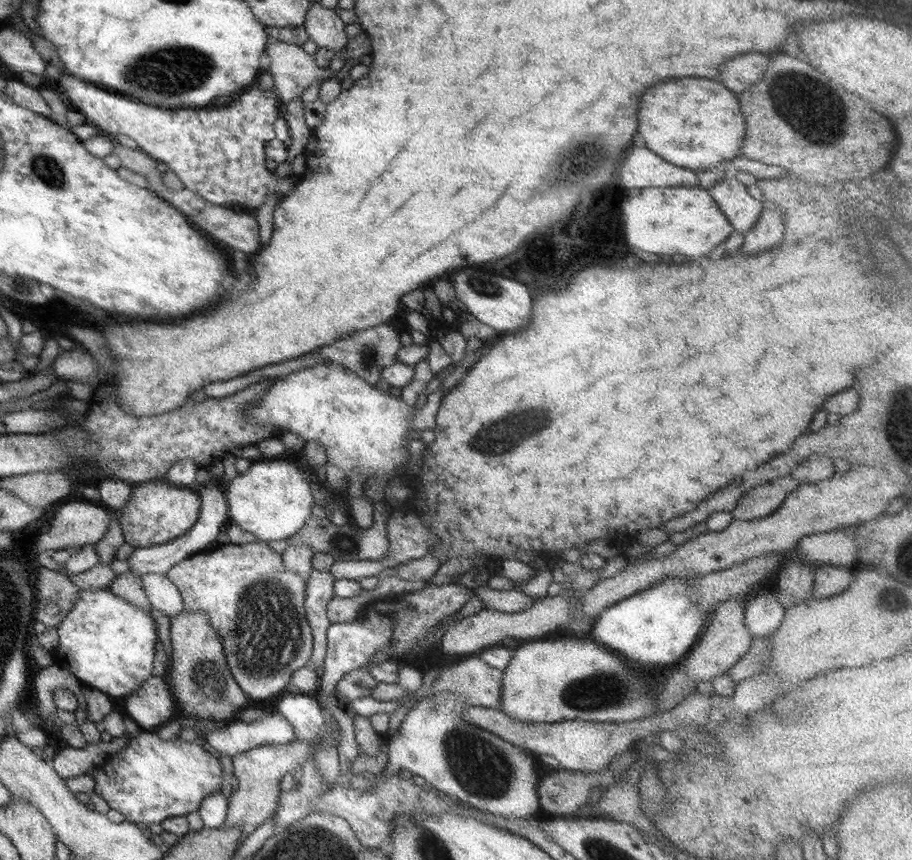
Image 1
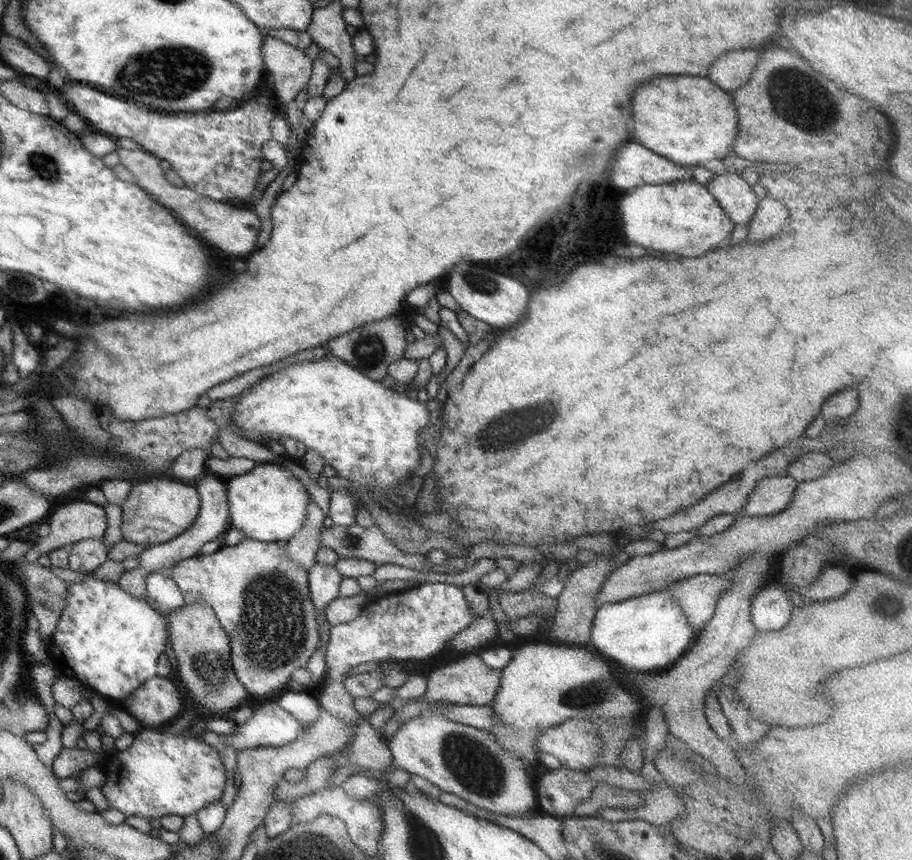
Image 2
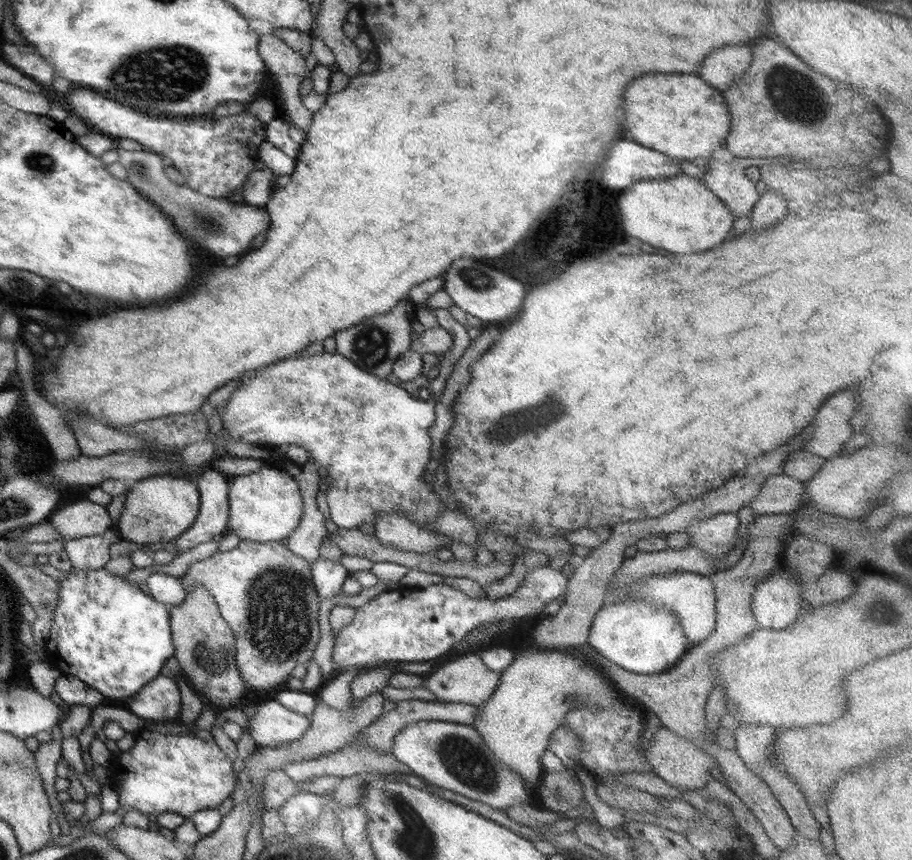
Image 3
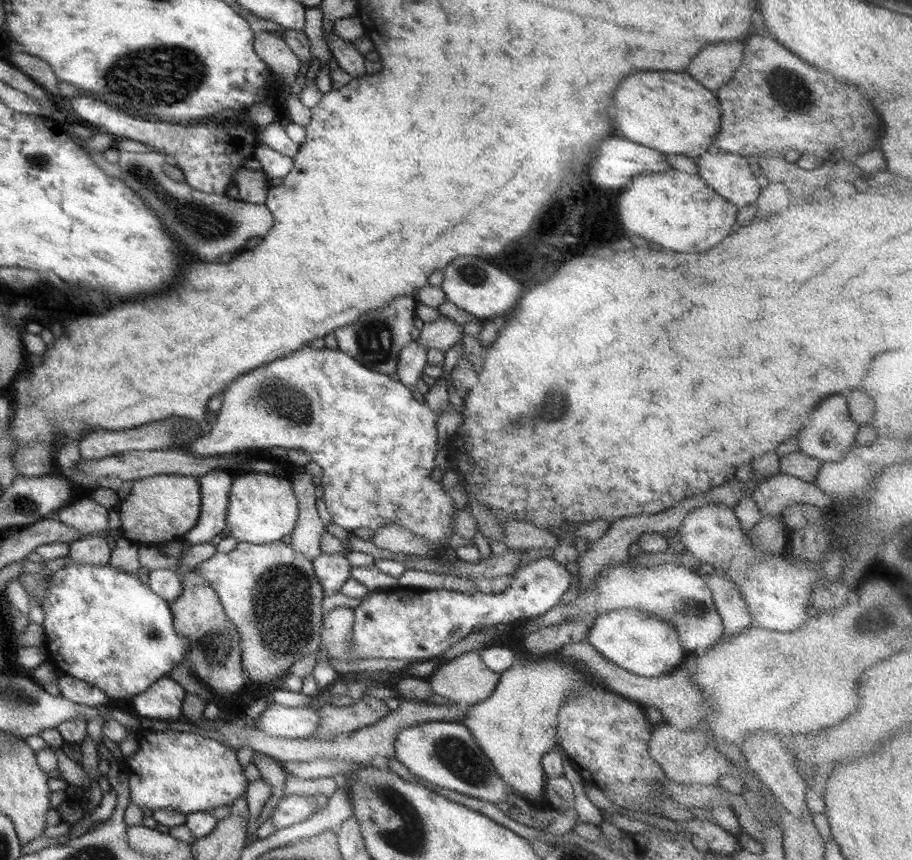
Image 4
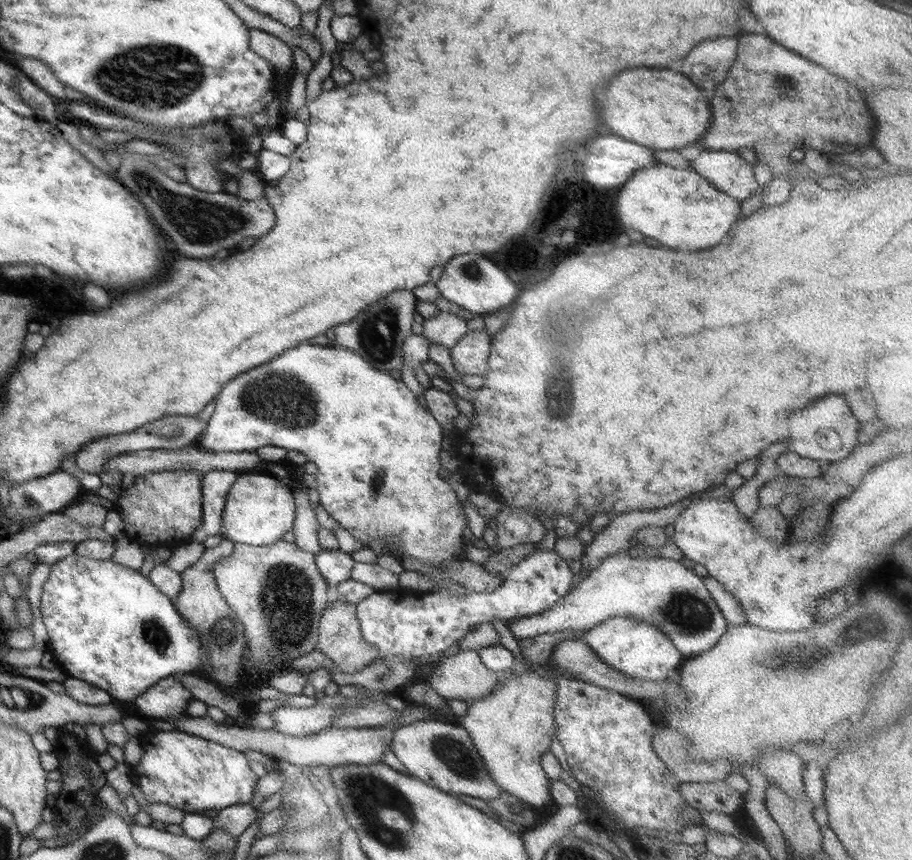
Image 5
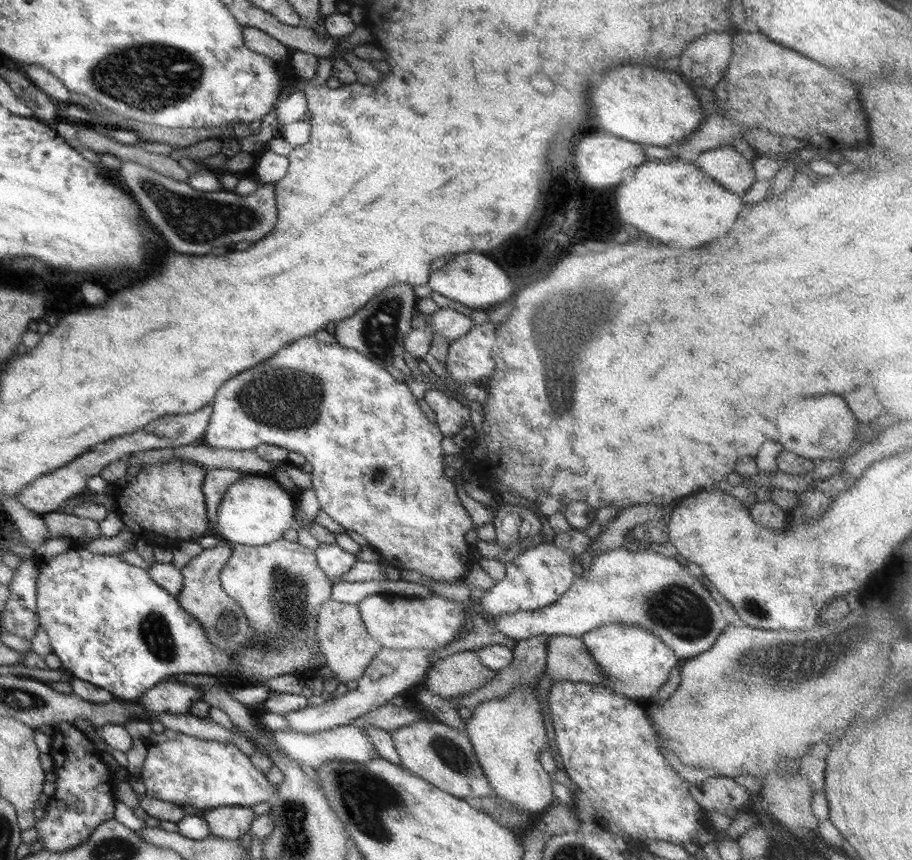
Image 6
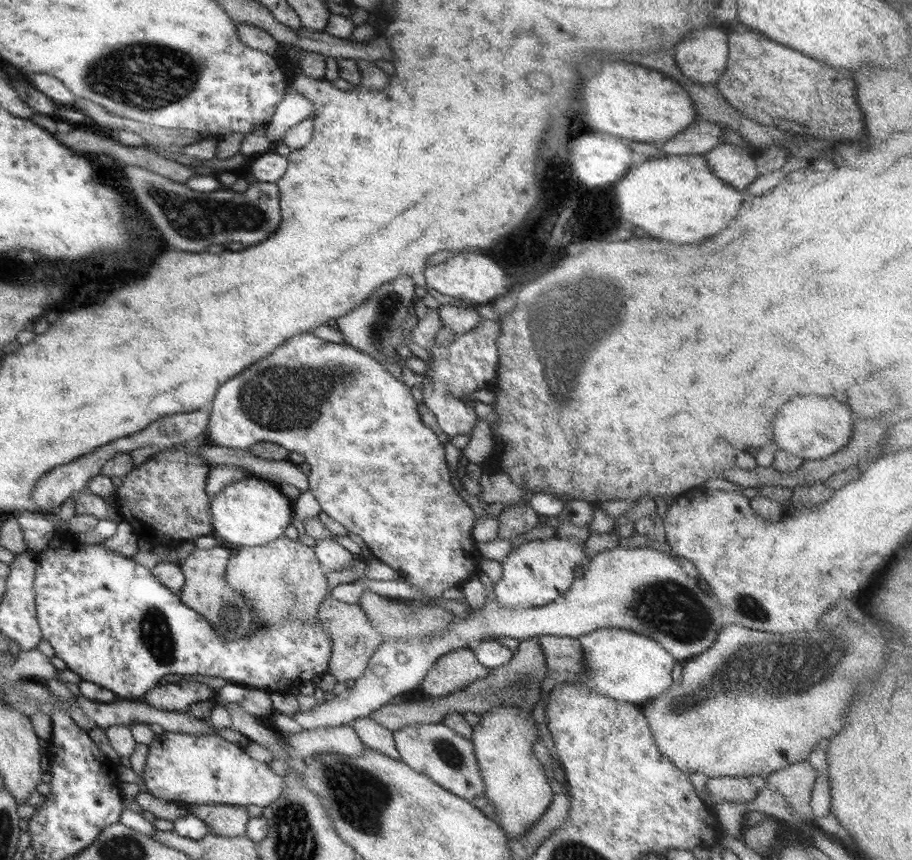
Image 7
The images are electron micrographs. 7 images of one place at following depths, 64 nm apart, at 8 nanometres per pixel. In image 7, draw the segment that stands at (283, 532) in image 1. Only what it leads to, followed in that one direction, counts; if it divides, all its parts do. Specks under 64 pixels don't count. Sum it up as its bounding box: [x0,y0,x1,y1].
[209,475,293,548]

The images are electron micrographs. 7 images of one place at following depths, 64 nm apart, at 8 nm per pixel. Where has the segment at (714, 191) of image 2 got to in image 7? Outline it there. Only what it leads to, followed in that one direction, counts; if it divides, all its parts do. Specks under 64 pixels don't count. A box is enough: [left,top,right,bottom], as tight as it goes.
[702,142,758,192]

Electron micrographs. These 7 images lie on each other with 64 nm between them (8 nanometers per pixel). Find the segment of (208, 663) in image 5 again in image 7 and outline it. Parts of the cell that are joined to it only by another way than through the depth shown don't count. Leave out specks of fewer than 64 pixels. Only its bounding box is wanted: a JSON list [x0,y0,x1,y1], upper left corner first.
[179,543,254,638]

